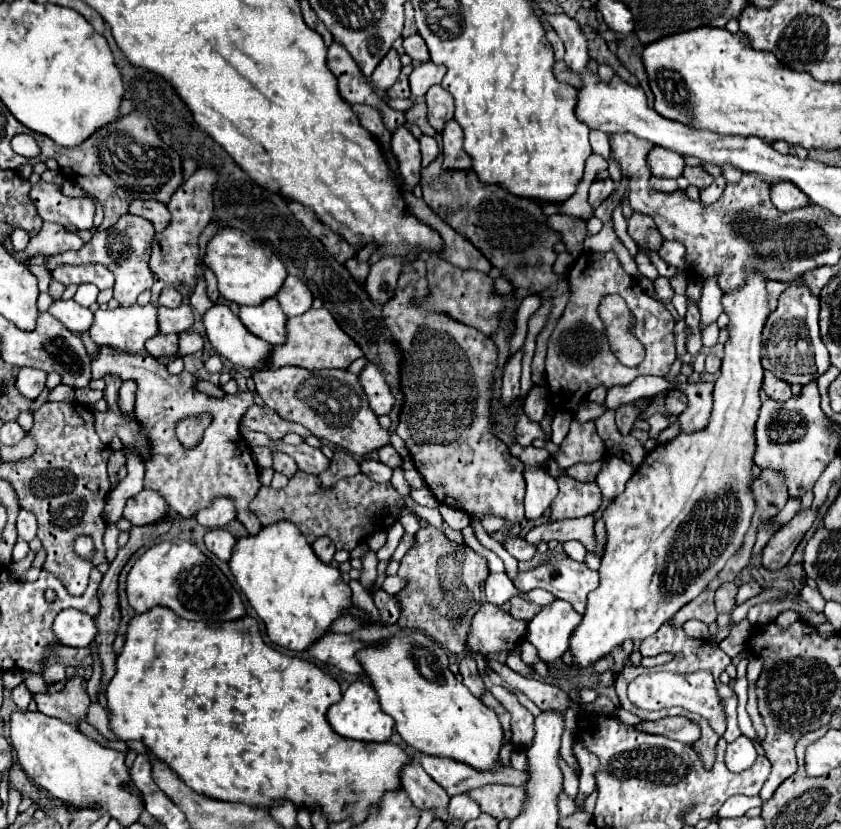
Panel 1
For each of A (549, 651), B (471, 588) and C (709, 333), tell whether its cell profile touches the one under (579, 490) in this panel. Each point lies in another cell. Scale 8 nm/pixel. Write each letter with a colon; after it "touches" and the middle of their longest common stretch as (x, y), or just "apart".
A: apart
B: apart
C: apart

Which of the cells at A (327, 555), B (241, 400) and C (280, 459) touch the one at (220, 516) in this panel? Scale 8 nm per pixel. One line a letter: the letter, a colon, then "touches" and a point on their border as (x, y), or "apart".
A: apart
B: touches (218, 498)
C: apart

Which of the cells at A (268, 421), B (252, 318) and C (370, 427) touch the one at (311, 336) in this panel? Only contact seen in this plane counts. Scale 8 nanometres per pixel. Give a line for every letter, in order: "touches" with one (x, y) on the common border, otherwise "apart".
A: apart
B: touches (286, 334)
C: touches (308, 368)

